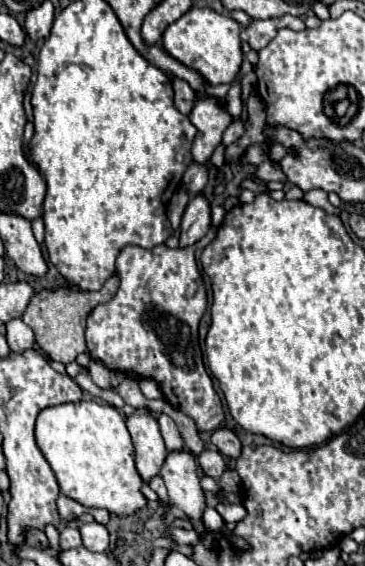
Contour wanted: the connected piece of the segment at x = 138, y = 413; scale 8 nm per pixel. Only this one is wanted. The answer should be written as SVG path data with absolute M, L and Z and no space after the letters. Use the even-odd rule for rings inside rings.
M142 407L126 417L126 427L132 435L132 443L136 449L136 469L140 477L148 483L150 477L158 475L166 457L160 425L152 417L152 413Z

